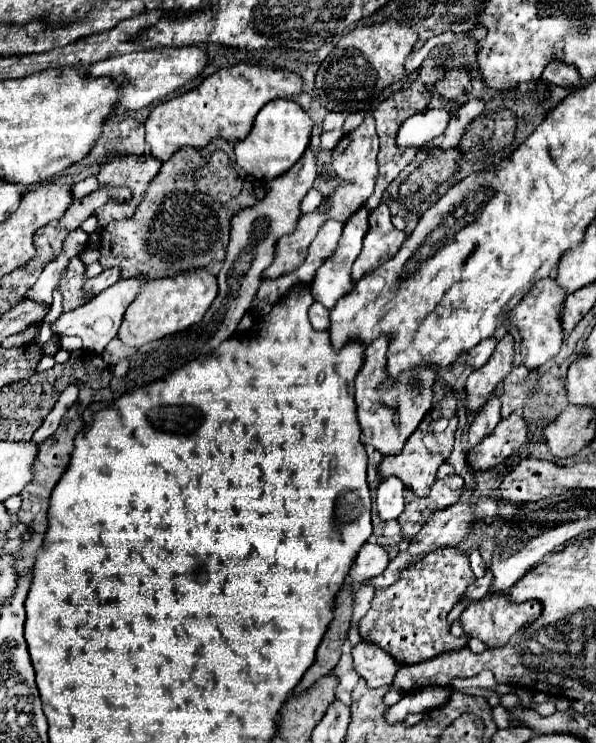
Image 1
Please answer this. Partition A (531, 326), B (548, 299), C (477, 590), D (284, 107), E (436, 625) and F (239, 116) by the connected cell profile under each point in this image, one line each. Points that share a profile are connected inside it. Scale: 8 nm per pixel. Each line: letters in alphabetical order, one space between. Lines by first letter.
A B
C
D
E
F

